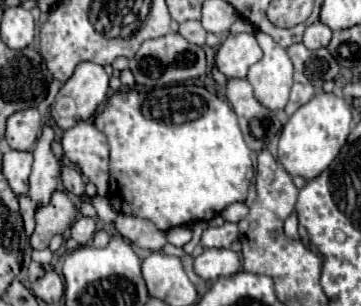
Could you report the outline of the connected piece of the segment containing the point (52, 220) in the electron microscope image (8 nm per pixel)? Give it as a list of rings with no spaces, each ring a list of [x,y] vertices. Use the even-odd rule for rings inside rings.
[[[55,192],[51,202],[45,208],[39,208],[35,214],[37,226],[31,234],[31,246],[35,250],[43,250],[49,246],[49,240],[55,234],[65,234],[67,228],[77,218],[77,208],[69,200],[65,192]]]

